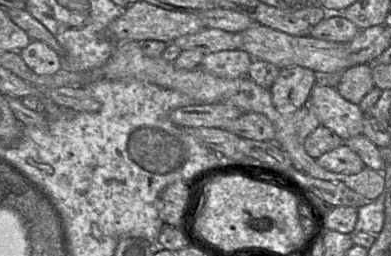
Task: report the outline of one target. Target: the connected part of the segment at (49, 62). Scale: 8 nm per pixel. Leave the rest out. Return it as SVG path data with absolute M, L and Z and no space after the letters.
M32 40L19 55L37 75L53 75L62 69L61 57L41 41Z

